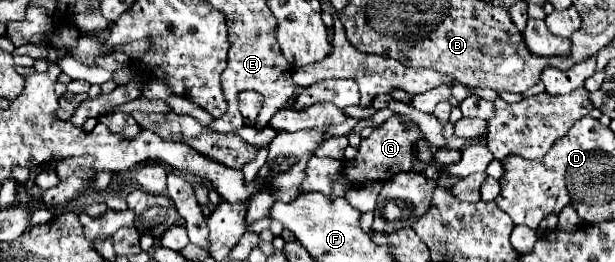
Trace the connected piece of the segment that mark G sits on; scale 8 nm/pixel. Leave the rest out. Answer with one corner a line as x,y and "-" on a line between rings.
390,116
388,122
374,128
372,134
360,142
356,160
344,162
344,170
346,170
346,178
348,178
350,186
372,182
372,180
388,180
390,176
394,176
402,170
410,170
412,162
416,158
414,142
420,138
424,138
424,134
420,132
420,128
414,122
404,122
398,116

